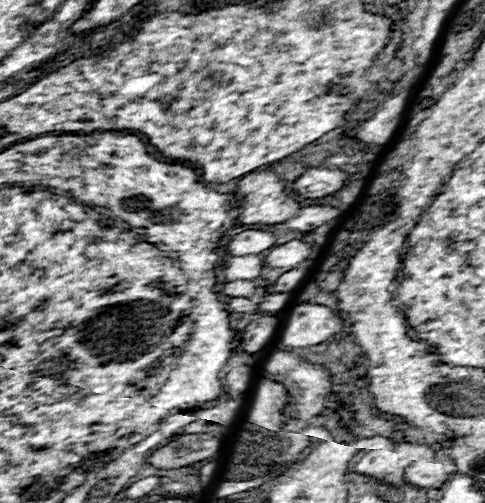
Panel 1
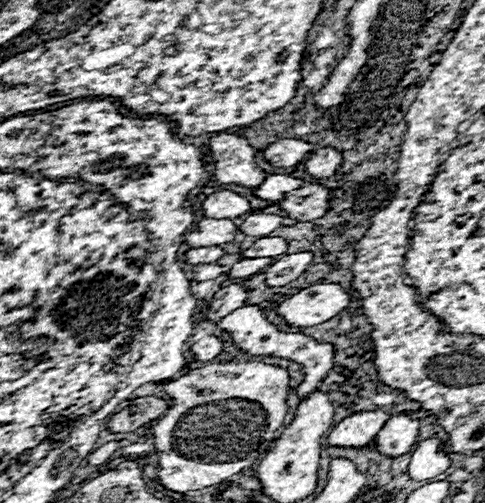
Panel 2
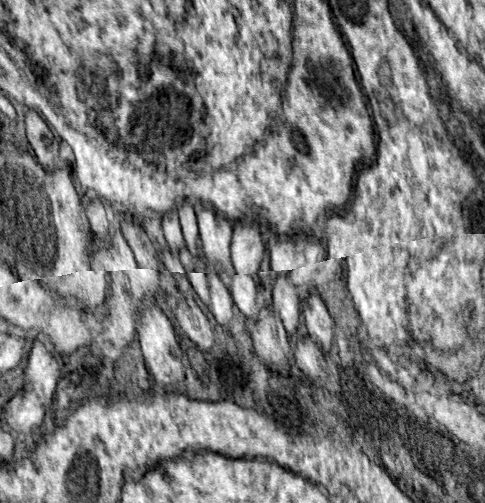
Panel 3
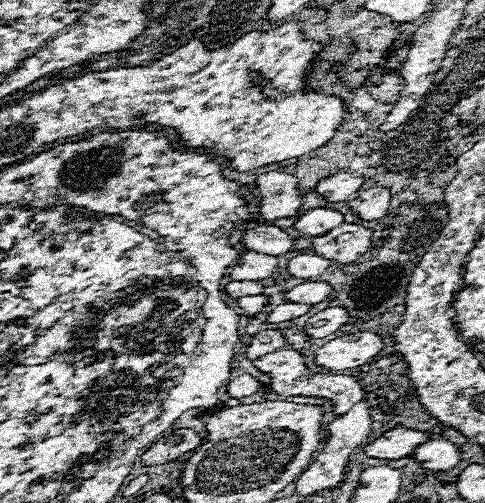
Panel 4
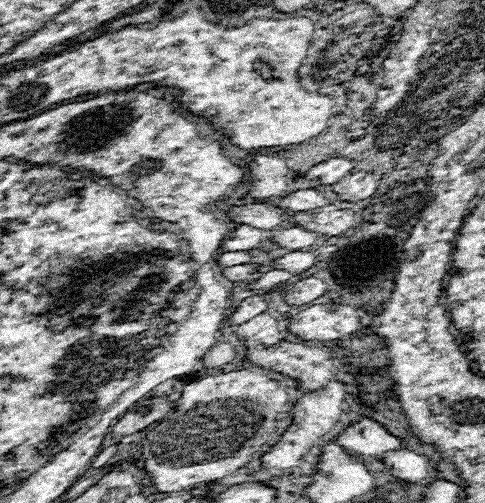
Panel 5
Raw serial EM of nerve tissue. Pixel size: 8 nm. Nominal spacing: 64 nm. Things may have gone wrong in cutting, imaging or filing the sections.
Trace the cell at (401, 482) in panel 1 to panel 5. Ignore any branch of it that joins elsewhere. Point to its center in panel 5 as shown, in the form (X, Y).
(366, 438)

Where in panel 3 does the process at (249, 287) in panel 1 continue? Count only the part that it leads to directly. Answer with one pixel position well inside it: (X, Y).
(186, 216)

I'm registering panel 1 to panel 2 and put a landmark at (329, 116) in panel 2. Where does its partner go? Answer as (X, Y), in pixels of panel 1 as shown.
(366, 149)

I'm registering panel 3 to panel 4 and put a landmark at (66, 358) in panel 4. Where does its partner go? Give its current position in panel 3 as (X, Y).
(147, 44)

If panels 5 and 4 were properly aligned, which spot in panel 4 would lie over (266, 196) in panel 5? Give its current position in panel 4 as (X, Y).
(270, 218)

